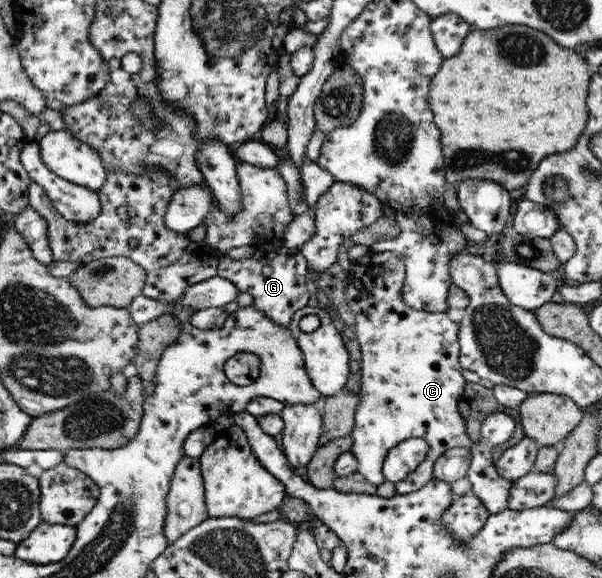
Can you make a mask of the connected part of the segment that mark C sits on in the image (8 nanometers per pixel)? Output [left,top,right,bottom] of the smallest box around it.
[344,251,512,514]

